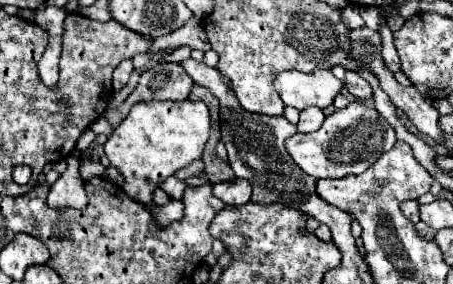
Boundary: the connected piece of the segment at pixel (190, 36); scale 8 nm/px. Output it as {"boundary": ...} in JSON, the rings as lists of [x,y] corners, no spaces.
{"boundary":[[[187,25],[183,29],[173,31],[173,35],[165,35],[165,39],[155,39],[153,45],[147,49],[147,53],[153,55],[165,47],[181,47],[181,45],[187,45],[191,49],[201,49],[201,51],[211,49],[203,25]]]}

